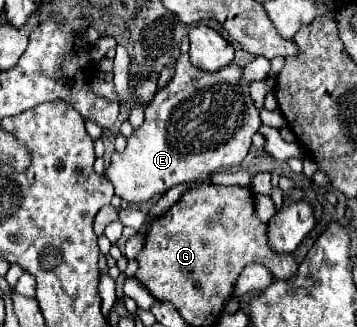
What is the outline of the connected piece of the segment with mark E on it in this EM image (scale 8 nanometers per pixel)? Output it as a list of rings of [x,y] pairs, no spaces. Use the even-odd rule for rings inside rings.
[[[180,55],[176,61],[174,79],[160,89],[152,103],[146,107],[146,119],[142,127],[138,127],[130,137],[128,145],[122,153],[112,153],[110,167],[106,169],[106,177],[116,189],[116,195],[128,203],[146,203],[156,195],[164,195],[168,189],[182,183],[196,183],[212,177],[216,171],[232,171],[242,165],[246,159],[252,135],[260,127],[260,115],[250,99],[250,83],[244,81],[242,69],[232,63],[214,73],[202,73],[192,67],[188,55]]]

